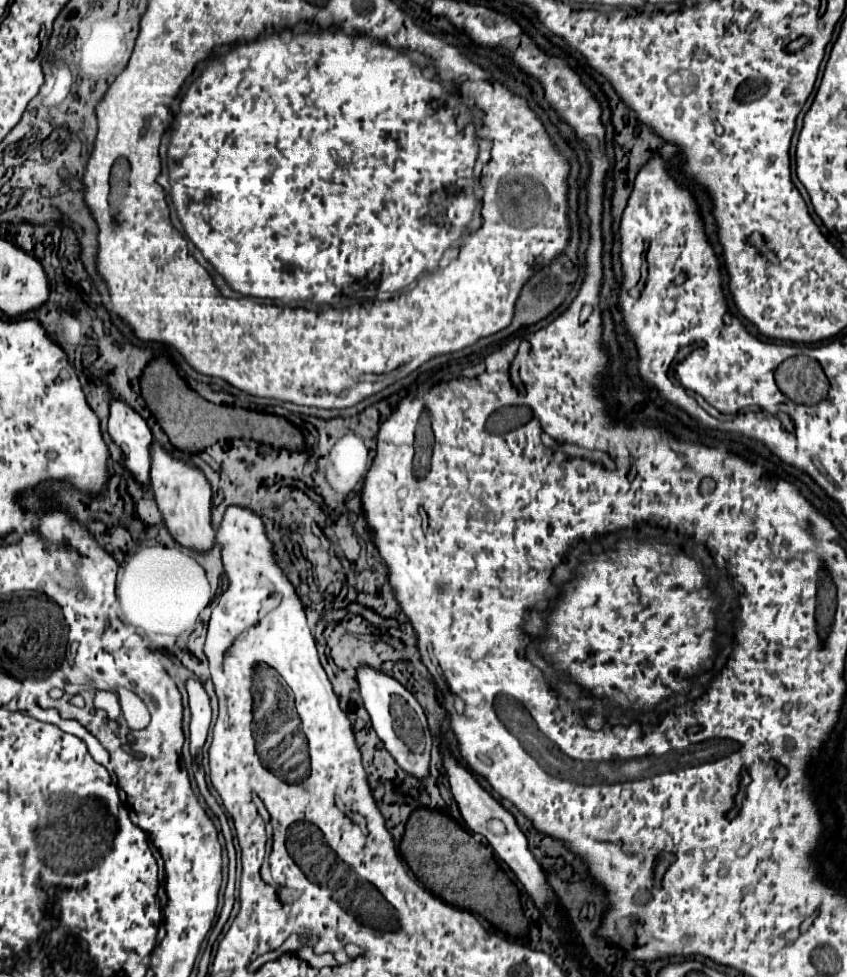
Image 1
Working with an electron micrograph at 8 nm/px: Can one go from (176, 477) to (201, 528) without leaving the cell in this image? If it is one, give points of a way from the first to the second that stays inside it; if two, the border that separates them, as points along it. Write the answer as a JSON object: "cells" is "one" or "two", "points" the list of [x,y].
{"cells":"one","points":[[184,500],[198,528]]}

